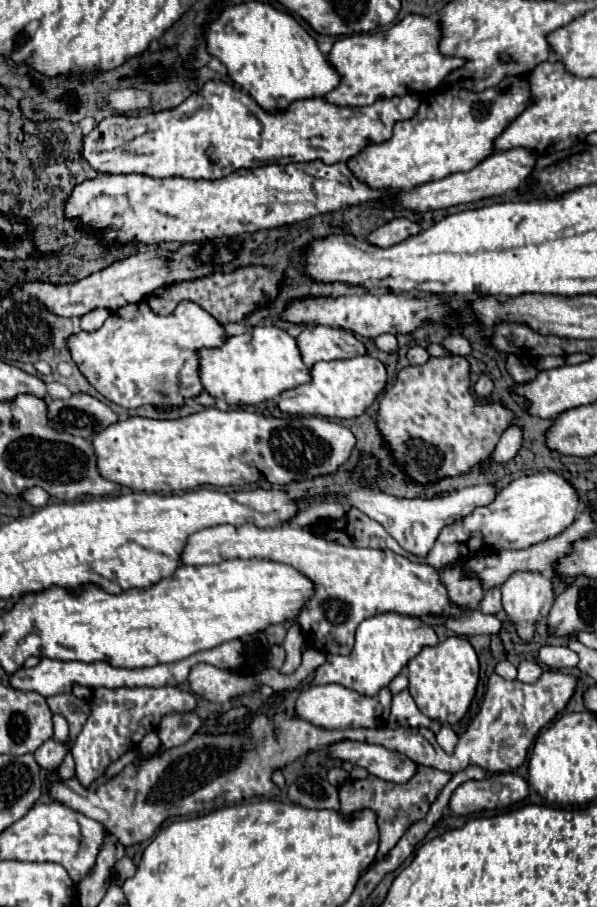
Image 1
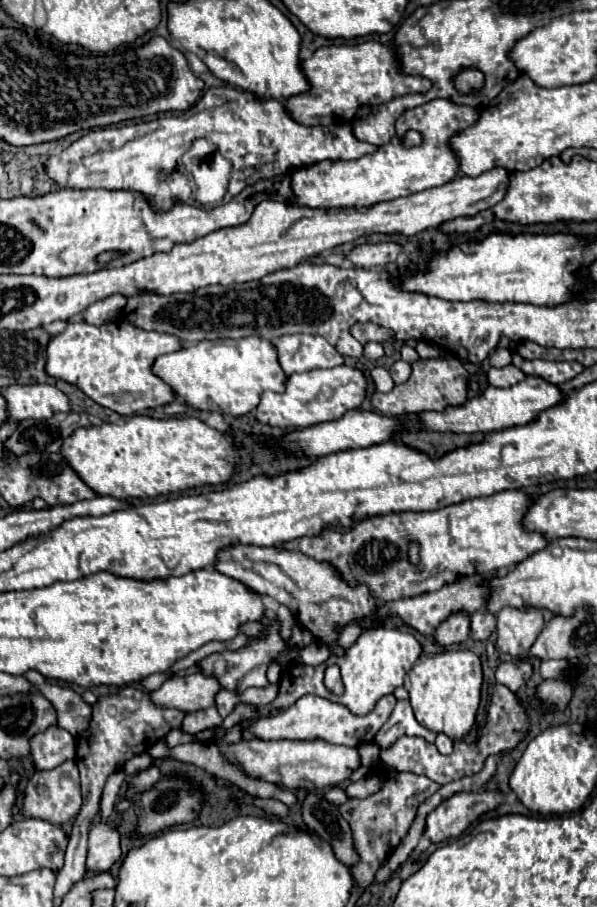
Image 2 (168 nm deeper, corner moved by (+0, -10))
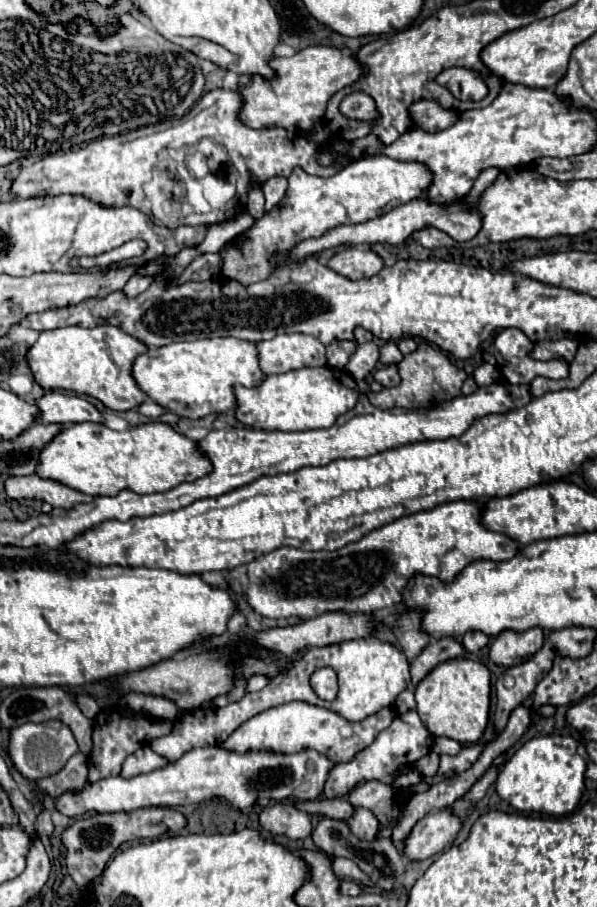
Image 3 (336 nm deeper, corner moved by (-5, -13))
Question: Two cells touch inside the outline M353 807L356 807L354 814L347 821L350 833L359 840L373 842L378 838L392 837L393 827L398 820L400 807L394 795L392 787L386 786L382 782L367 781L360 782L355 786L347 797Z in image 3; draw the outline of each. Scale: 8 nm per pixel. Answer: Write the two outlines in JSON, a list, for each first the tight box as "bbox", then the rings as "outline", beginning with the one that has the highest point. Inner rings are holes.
[{"bbox":[347,781,400,838],"outline":[[[377,781],[360,782],[347,798],[353,807],[367,808],[375,815],[379,821],[378,838],[392,837],[400,811],[392,787]]]},{"bbox":[347,807,379,842],"outline":[[[356,807],[354,814],[347,821],[350,833],[359,840],[373,842],[377,837],[379,821],[367,808]]]}]

